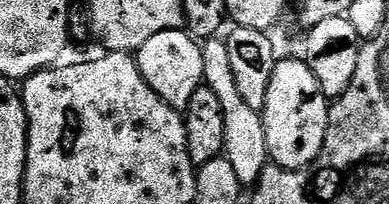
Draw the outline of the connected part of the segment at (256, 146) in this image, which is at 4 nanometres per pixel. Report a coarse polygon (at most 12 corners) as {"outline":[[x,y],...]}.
{"outline":[[227,40],[203,42],[204,84],[222,102],[223,157],[241,186],[270,164],[264,118],[242,99]]}

